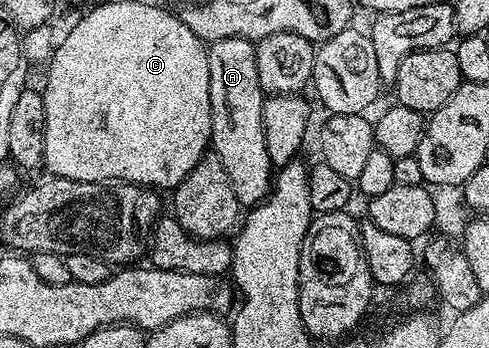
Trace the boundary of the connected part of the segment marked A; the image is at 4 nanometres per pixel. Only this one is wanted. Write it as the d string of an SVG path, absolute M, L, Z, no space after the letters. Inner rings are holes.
M231 37L211 42L207 46L210 63L210 127L212 128L211 152L222 159L222 167L226 167L226 175L230 175L230 187L234 187L234 195L238 195L241 207L255 207L267 198L272 191L274 166L266 151L266 135L264 134L264 103L266 94L258 81L256 46L245 37Z

